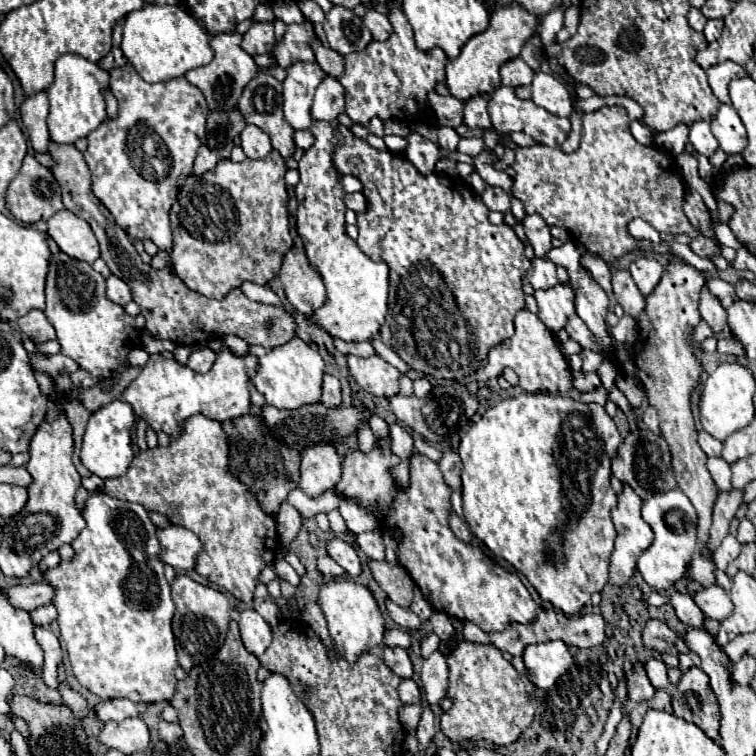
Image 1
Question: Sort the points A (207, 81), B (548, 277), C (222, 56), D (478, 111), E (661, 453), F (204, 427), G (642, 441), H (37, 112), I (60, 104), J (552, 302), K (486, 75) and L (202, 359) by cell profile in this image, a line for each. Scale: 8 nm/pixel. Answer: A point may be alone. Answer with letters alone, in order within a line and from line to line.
A C
B
D
E G
F
H
I
J
K
L

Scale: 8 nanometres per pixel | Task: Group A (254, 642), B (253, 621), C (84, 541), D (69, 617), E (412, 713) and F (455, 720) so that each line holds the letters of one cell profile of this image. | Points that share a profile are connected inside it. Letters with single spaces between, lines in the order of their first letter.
A B
C D
E
F

